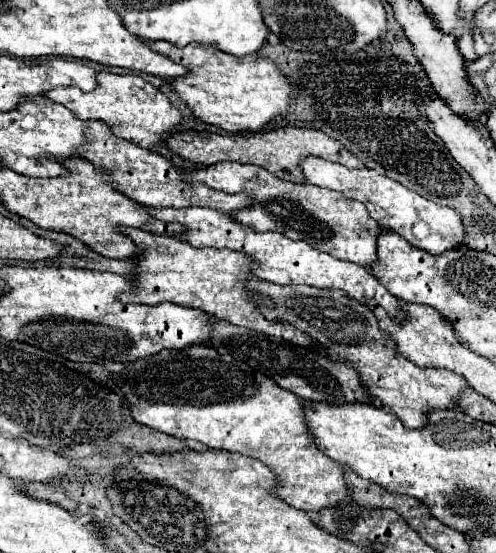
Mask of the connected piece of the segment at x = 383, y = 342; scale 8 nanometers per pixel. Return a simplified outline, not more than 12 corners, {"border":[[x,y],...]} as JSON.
{"border":[[253,279],[263,309],[349,361],[409,429],[457,407],[463,377],[395,349],[337,289]]}

